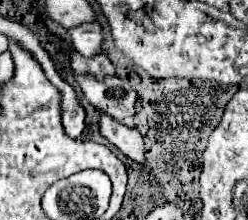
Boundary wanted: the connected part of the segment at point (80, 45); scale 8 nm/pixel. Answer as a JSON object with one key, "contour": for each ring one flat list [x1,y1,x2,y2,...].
{"contour":[[88,22,88,24,80,24,80,26,72,26,68,28,68,36,72,40,72,44,76,46,76,50,82,56,94,56,100,50,102,44,102,32,100,32,100,24,98,22]]}

